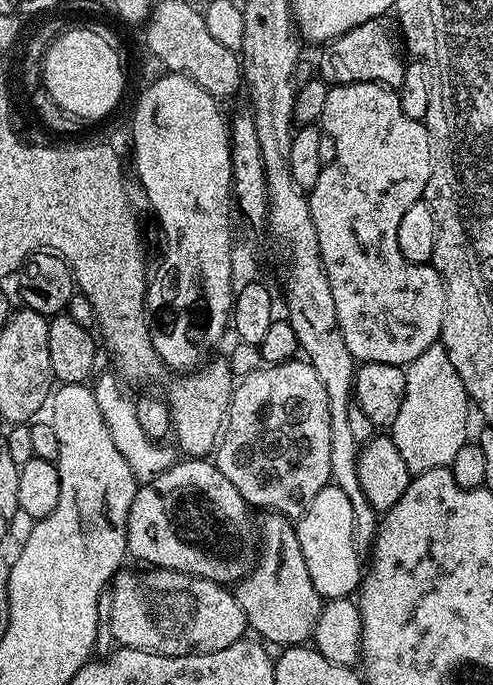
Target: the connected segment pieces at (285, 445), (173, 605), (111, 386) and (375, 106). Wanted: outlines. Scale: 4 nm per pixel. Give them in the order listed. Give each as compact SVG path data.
M293 358L276 364L265 363L258 370L254 370L254 374L239 377L228 403L226 431L221 435L214 449L214 463L218 470L222 470L222 474L226 474L226 478L230 478L230 482L234 482L234 490L238 490L238 494L242 494L244 501L253 509L268 508L264 510L269 513L280 512L289 518L299 518L310 498L314 498L314 494L318 494L318 490L325 488L332 479L330 446L330 406L326 402L326 389L318 379L318 374L314 374L314 366L310 366L303 358Z
M149 567L144 571L148 572L121 570L110 585L112 605L106 608L106 624L119 647L157 652L163 656L190 656L194 652L226 650L226 646L245 639L248 619L225 585L169 568Z
M109 370L98 376L95 377L96 384L93 383L91 389L94 398L98 398L98 410L102 410L102 418L106 418L106 430L110 430L110 438L114 438L114 446L118 446L122 458L130 462L130 470L136 475L137 481L140 484L148 484L154 478L158 478L158 474L165 472L170 465L177 463L177 449L167 448L167 443L152 440L150 434L142 430L133 393L128 393L129 385L115 371Z
M369 80L343 82L335 88L329 87L326 94L326 107L322 109L318 124L323 135L334 142L334 162L325 164L318 174L318 182L307 193L310 214L314 222L314 230L318 230L318 250L322 258L322 266L326 278L330 282L330 294L334 294L334 310L338 310L338 326L342 330L342 338L346 338L346 350L360 364L389 364L390 366L407 366L422 354L431 344L440 339L442 322L446 314L446 290L442 273L431 263L415 264L402 258L402 250L398 250L398 225L406 215L410 206L421 203L424 191L430 182L430 170L434 166L434 145L428 133L427 123L408 118L403 113L399 95L383 84L371 84Z

